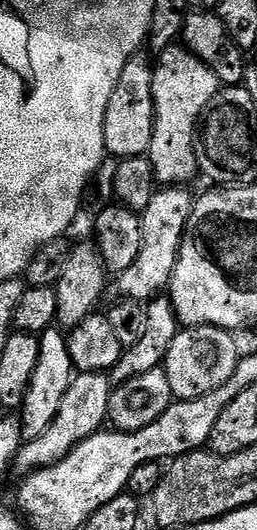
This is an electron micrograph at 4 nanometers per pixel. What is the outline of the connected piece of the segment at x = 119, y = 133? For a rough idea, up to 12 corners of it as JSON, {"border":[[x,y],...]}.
{"border":[[133,54],[104,116],[115,159],[149,155],[154,66]]}

